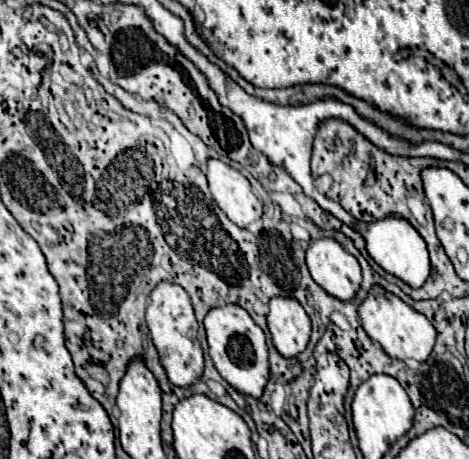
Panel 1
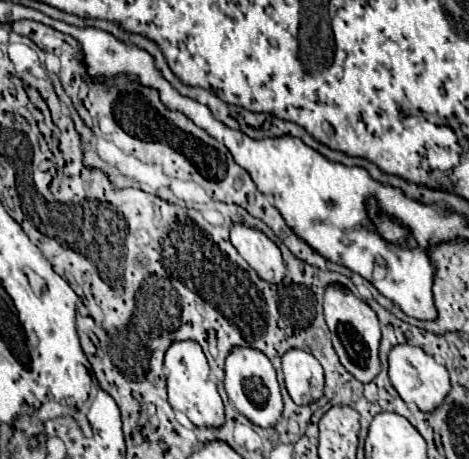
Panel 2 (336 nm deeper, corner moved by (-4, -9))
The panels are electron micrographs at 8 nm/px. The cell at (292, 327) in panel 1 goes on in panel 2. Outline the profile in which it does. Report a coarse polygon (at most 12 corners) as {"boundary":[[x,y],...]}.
{"boundary":[[300,348],[282,356],[288,394],[296,404],[322,396],[322,366]]}

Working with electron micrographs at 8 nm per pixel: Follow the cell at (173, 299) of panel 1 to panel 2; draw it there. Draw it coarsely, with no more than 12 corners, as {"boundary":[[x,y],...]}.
{"boundary":[[202,346],[164,354],[168,402],[194,426],[222,426],[224,406]]}

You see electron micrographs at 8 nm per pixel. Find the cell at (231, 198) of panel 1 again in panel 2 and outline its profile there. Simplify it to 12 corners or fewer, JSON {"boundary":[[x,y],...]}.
{"boundary":[[234,220],[230,242],[276,284],[286,266],[280,248],[262,230]]}

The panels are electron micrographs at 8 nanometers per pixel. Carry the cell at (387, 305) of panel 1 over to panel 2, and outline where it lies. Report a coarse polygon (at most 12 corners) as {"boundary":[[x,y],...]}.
{"boundary":[[398,344],[388,376],[404,402],[434,410],[450,390],[444,364]]}

